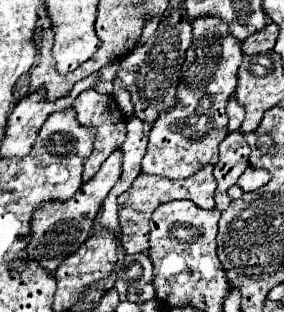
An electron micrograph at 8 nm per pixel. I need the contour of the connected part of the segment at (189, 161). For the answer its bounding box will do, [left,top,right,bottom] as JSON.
[142,17,242,179]

